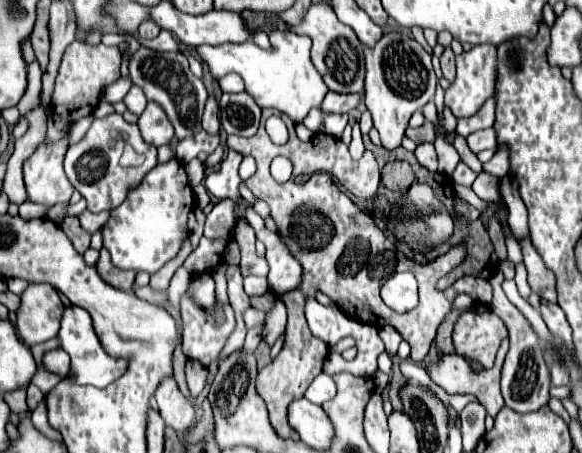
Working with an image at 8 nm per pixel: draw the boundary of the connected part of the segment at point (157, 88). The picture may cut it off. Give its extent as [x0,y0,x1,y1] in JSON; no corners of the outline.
[130,48,208,140]

